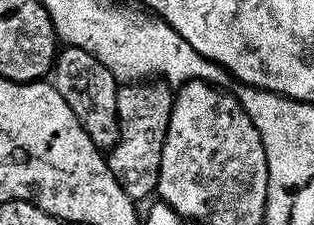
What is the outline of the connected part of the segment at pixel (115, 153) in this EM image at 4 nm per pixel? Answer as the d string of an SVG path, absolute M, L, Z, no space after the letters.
M148 80L120 85L117 96L119 139L109 151L107 163L117 184L125 188L131 201L136 204L143 204L150 194L152 197L159 189L161 152L174 107L175 94L166 81Z

